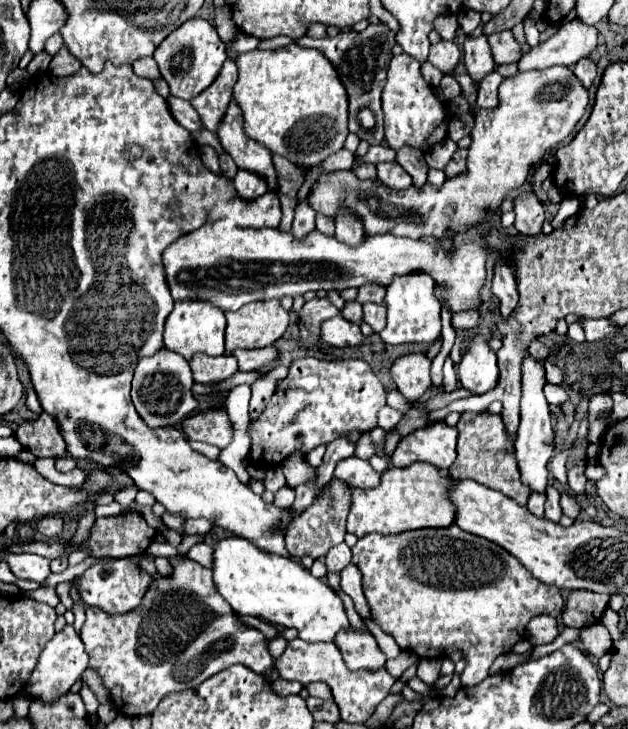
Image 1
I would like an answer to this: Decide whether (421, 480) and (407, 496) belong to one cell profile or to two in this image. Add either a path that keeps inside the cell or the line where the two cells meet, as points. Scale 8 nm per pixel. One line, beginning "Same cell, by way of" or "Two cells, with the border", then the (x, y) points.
Same cell, by way of (422, 496)

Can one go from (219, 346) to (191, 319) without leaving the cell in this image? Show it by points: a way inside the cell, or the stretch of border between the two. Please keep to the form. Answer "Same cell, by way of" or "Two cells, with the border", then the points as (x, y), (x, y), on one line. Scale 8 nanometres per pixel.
Same cell, by way of (204, 329)

